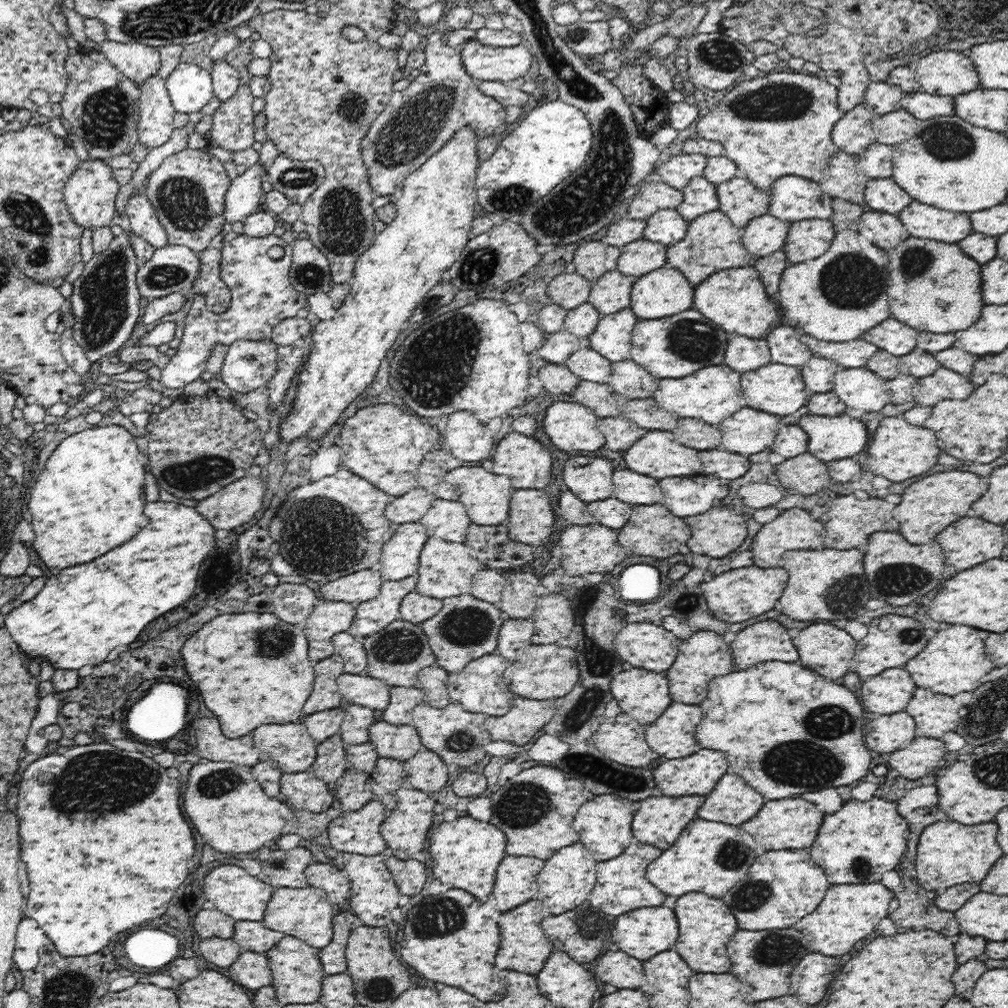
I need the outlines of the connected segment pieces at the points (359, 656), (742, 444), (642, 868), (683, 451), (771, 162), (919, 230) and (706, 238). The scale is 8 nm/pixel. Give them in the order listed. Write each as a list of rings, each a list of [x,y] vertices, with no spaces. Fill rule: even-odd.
[[[348,631],[335,634],[331,638],[336,655],[340,655],[345,662],[343,666],[346,674],[364,674],[367,667],[367,652],[359,637]]]
[[[742,408],[738,412],[734,412],[732,416],[724,419],[724,422],[718,423],[718,428],[722,432],[721,443],[718,448],[720,450],[728,450],[728,452],[736,452],[739,455],[750,456],[758,454],[762,450],[769,448],[778,436],[781,423],[781,417],[753,408]]]
[[[636,842],[626,847],[626,850],[616,858],[598,861],[597,881],[587,900],[605,915],[611,914],[616,917],[642,907],[660,906],[667,896],[648,880],[647,866],[662,852],[662,849],[658,850],[652,845]]]
[[[649,430],[646,436],[639,438],[628,450],[625,450],[624,462],[626,468],[652,476],[652,478],[670,478],[670,476],[692,476],[702,470],[702,464],[698,460],[698,450],[680,446],[674,438],[673,431]]]
[[[783,70],[738,82],[716,109],[698,120],[696,127],[699,137],[716,140],[723,145],[724,155],[736,163],[741,175],[759,189],[769,191],[778,178],[788,175],[820,183],[829,158],[838,150],[831,139],[831,131],[843,114],[837,103],[837,88],[824,77]]]
[[[912,201],[897,214],[909,236],[947,243],[959,243],[973,232],[966,213],[955,213]]]
[[[720,209],[702,214],[689,221],[686,236],[676,244],[667,247],[667,266],[682,270],[692,284],[704,282],[710,274],[718,270],[750,267],[752,257],[744,250],[742,242],[743,229],[739,229]]]

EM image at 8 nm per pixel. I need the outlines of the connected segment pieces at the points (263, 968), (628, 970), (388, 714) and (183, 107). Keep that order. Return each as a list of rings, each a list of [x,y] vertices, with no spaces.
[[[243,952],[228,970],[230,970],[230,979],[252,994],[252,990],[272,984],[272,970],[268,966],[266,954]]]
[[[609,951],[600,956],[592,974],[598,980],[618,989],[636,990],[646,984],[643,961],[621,951]]]
[[[419,685],[414,687],[391,687],[389,705],[383,710],[383,720],[400,726],[408,725],[415,706],[424,703],[425,694]]]
[[[180,63],[165,78],[165,87],[175,112],[182,114],[202,110],[213,97],[211,74],[196,64]]]

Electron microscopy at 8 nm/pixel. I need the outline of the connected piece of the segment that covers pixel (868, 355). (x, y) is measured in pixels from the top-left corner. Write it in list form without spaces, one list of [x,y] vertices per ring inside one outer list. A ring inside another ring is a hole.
[[[800,334],[799,339],[813,352],[813,356],[830,359],[844,369],[865,367],[879,349],[862,338],[850,342],[826,342],[809,334]]]

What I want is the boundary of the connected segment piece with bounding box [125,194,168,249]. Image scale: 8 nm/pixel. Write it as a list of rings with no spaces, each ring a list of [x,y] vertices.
[[[134,194],[126,204],[125,216],[131,229],[155,249],[168,245],[166,231],[158,220],[154,205],[145,194]]]

